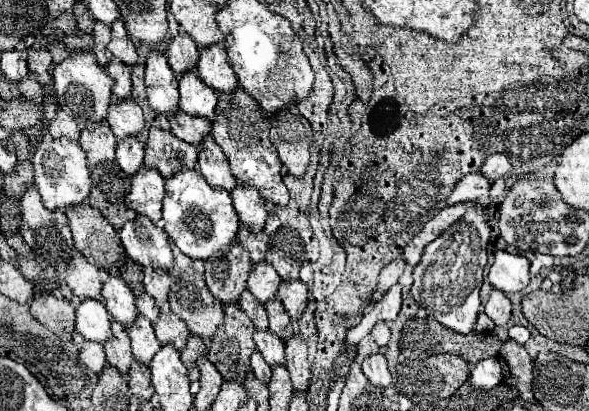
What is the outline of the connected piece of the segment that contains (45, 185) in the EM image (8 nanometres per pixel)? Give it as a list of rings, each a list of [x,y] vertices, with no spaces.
[[[53,137],[43,139],[37,145],[31,161],[33,161],[35,187],[47,209],[65,209],[69,205],[77,205],[83,199],[87,199],[91,189],[91,179],[89,179],[87,159],[77,143],[69,139],[53,139]]]

